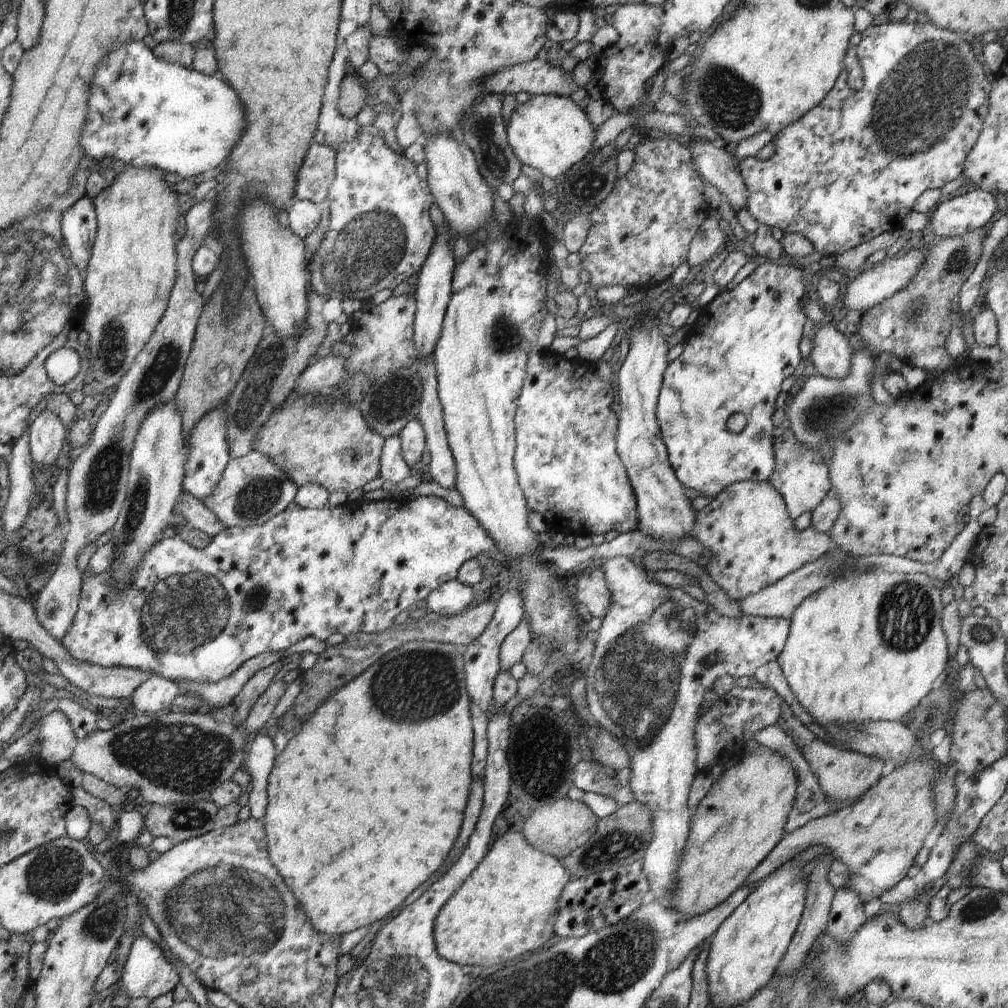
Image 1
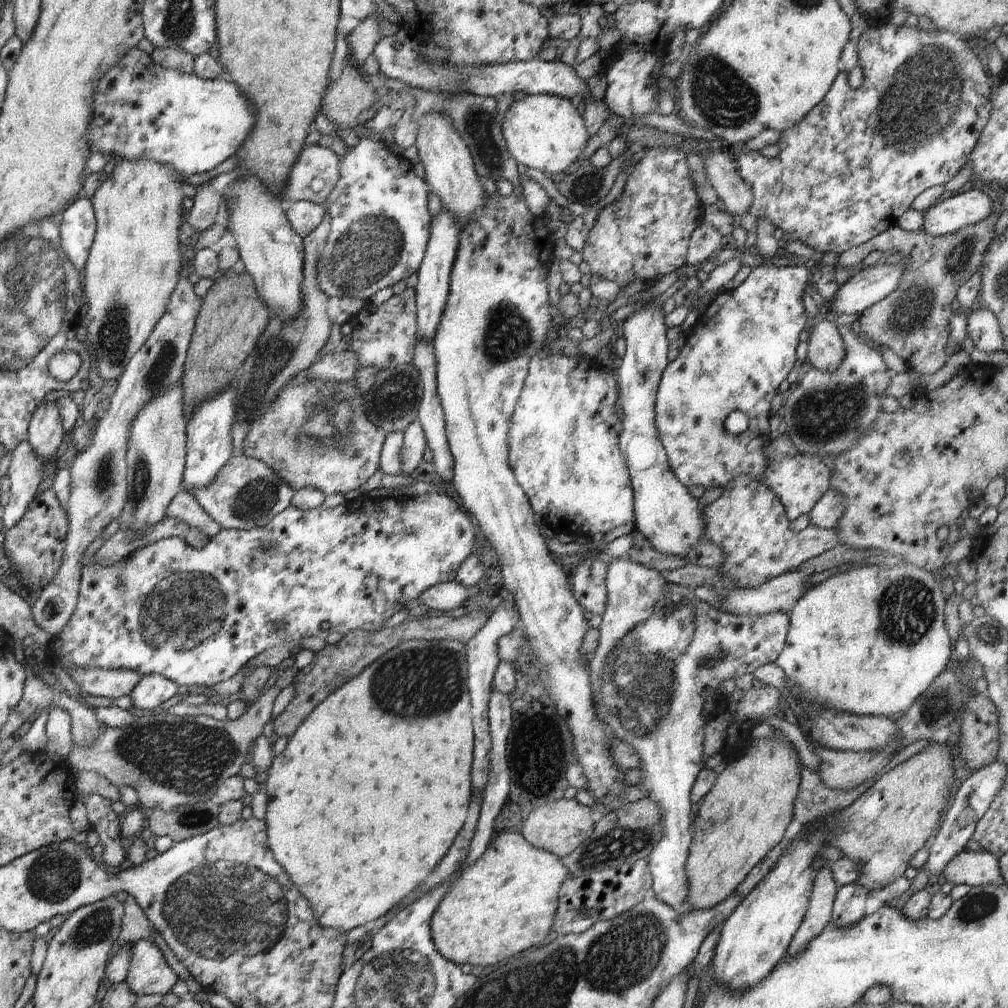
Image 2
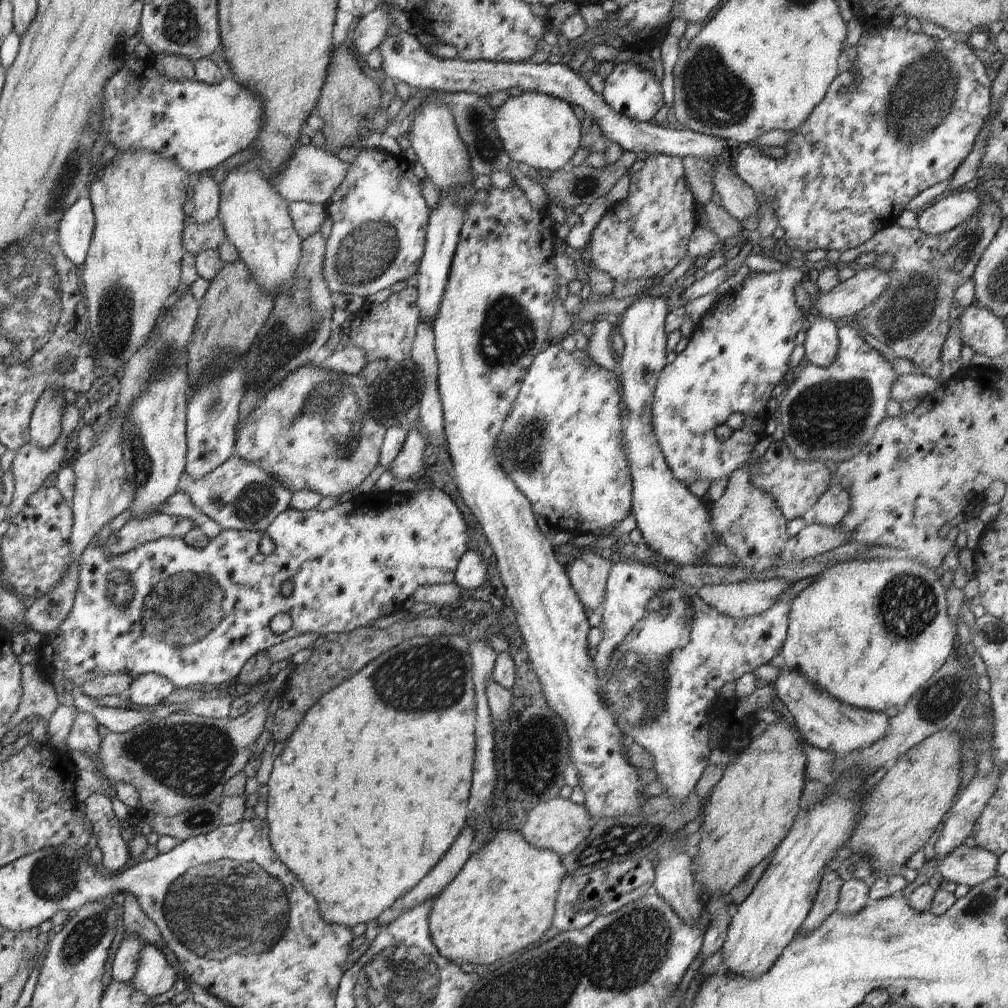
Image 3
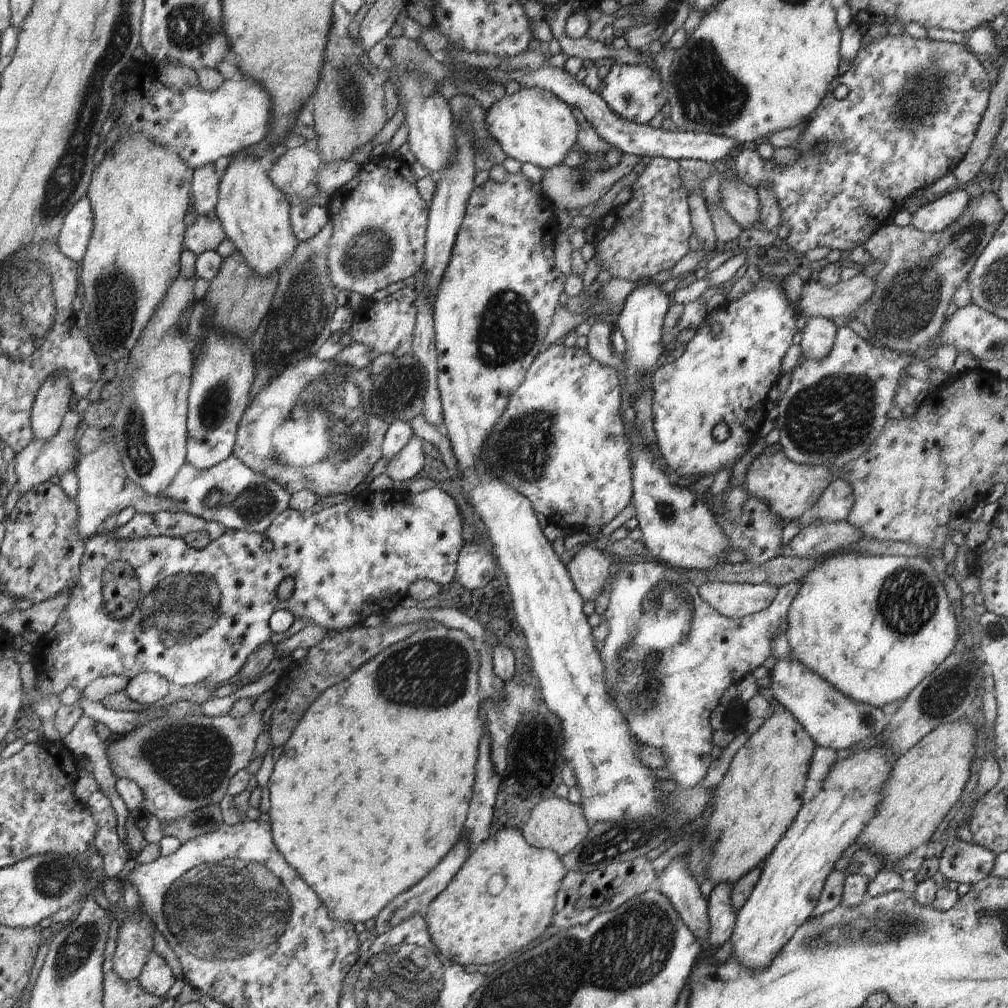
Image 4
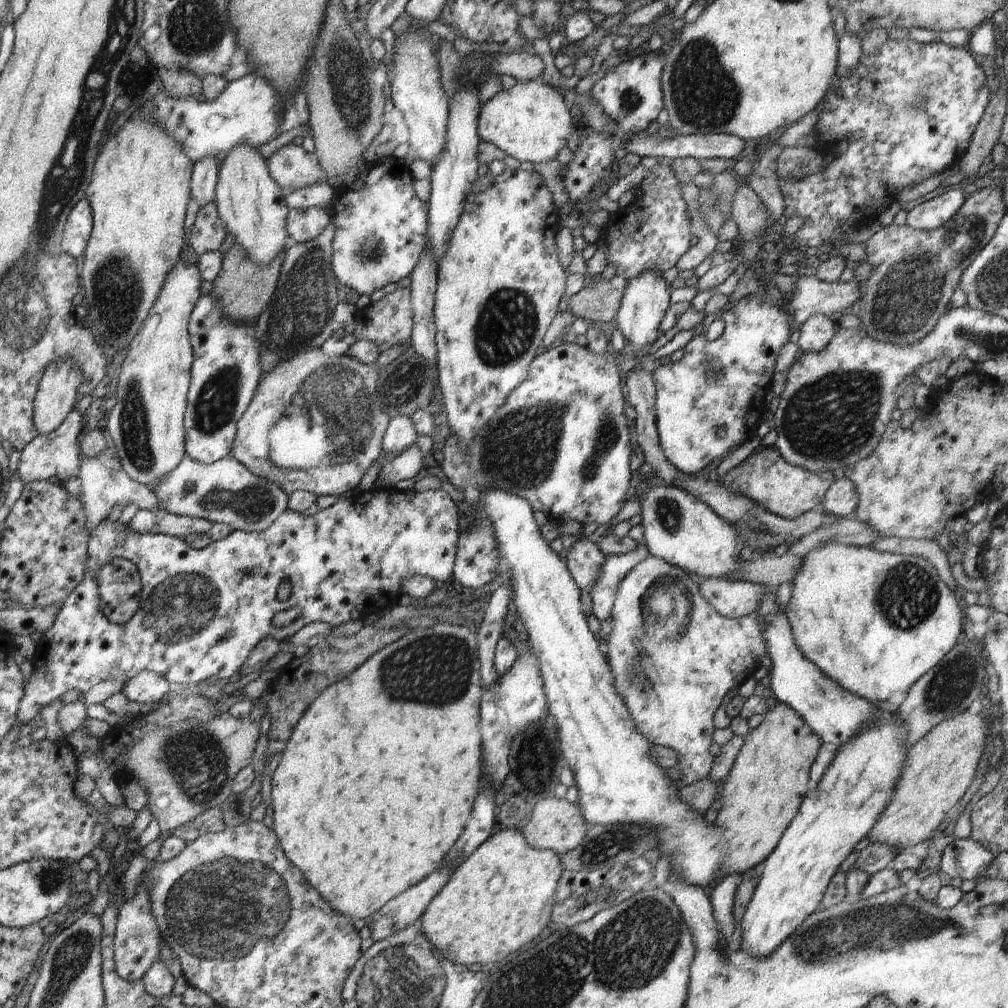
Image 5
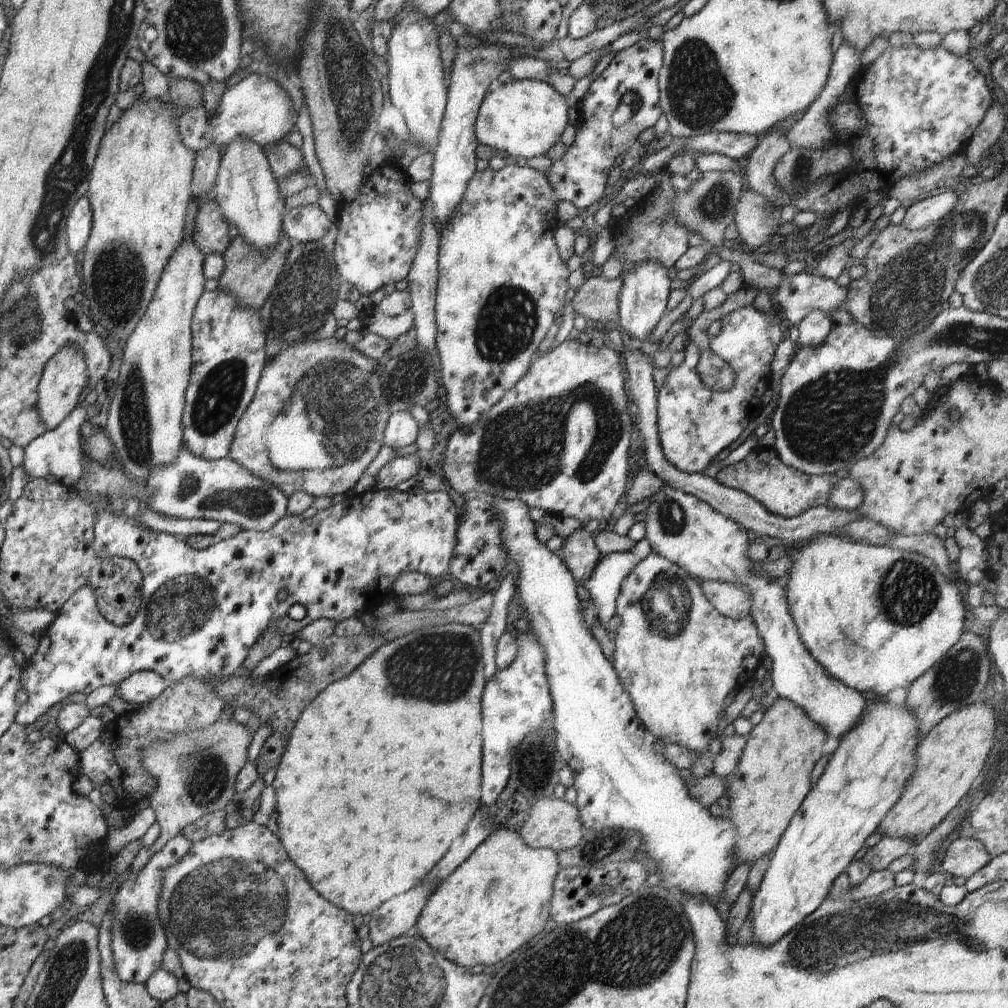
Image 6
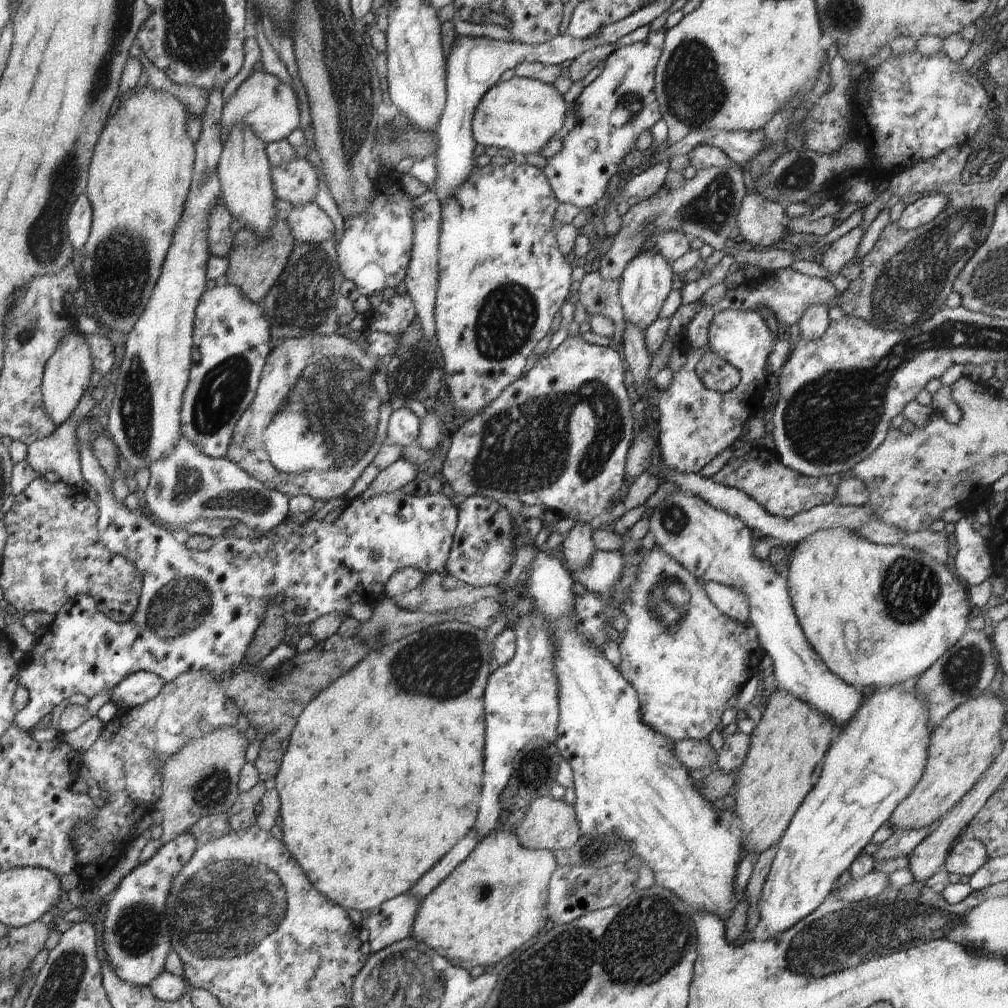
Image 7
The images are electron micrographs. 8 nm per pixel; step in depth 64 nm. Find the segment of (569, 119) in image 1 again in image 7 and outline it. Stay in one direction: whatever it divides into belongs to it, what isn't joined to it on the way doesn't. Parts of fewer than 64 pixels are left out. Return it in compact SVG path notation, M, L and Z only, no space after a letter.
M513 77L496 83L478 103L472 118L472 136L480 145L496 146L512 154L532 154L560 132L568 104L554 85L536 79Z

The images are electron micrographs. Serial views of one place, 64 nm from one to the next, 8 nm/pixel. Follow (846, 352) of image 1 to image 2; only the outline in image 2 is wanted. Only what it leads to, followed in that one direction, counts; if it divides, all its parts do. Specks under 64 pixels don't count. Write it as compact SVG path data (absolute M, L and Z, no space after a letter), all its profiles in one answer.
M833 318L823 320L810 331L807 342L807 357L813 368L822 372L834 372L842 366L844 343Z

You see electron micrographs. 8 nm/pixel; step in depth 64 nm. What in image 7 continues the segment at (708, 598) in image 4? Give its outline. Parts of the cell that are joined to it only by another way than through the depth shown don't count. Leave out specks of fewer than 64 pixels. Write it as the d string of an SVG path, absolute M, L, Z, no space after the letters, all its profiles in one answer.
M714 581L704 583L704 588L712 604L727 617L742 622L748 620L749 604L742 592Z

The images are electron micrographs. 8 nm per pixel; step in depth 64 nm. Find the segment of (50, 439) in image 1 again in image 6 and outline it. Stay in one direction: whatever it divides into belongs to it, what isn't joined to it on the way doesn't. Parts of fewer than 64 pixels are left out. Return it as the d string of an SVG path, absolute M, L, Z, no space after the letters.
M78 345L62 346L48 362L46 362L40 384L38 385L38 418L46 431L62 424L68 415L79 405L80 394L88 383L88 368L84 354Z

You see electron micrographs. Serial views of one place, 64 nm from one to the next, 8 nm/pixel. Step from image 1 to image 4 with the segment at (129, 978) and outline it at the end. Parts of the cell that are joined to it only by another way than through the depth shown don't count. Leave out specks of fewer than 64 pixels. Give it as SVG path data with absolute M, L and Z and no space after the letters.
M151 951L136 981L145 992L163 998L164 994L173 988L175 977L166 960L155 951Z

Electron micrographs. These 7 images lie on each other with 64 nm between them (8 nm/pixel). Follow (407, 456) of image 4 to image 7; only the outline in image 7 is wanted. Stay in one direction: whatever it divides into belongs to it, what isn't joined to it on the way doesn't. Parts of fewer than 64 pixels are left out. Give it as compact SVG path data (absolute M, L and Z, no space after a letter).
M400 459L382 470L368 486L364 494L360 496L362 500L370 500L374 496L380 496L384 493L396 492L402 489L416 478L417 465L408 462L406 459Z

